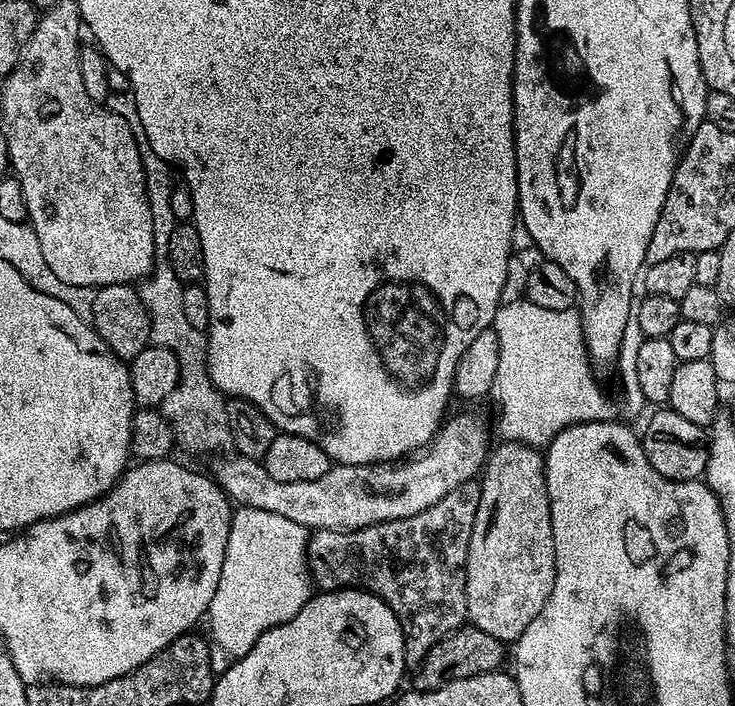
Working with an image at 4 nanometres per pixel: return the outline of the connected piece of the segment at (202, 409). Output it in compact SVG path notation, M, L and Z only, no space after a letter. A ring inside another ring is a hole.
M164 258L157 259L152 265L152 271L138 288L150 318L151 343L172 351L180 367L180 380L159 404L158 411L172 425L174 440L179 447L181 444L188 452L219 453L232 442L230 426L226 422L226 400L208 373L208 338L201 329L199 332L192 325L184 309L184 288L185 285Z

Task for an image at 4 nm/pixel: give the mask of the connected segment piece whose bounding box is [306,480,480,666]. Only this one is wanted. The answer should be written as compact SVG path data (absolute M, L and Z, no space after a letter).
M471 480L458 486L458 490L450 490L450 494L434 502L430 510L422 510L422 514L414 514L410 518L391 520L365 528L313 531L306 553L311 583L320 590L363 586L378 598L382 598L390 606L390 610L394 610L402 626L405 665L421 664L431 648L468 620L466 566L470 534L474 530L474 518L478 514L479 497L480 485L476 480Z

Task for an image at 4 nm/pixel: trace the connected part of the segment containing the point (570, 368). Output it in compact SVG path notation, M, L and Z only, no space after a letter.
M523 298L501 303L496 311L494 330L498 334L498 370L490 400L496 403L500 415L500 432L505 441L533 446L547 446L563 429L572 424L585 424L595 420L610 420L617 414L612 400L600 389L596 381L594 365L588 359L584 345L584 331L579 311L575 307L566 310L542 310Z

